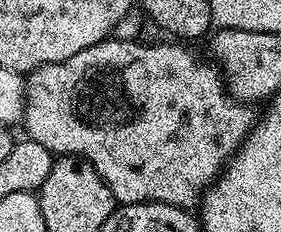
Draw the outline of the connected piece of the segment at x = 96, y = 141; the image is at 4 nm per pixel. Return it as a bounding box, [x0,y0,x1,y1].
[22,39,258,207]

